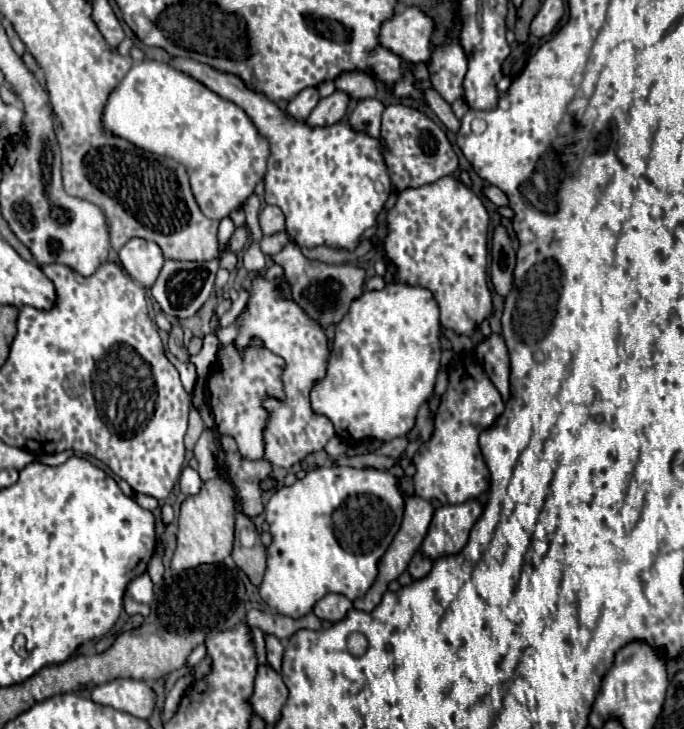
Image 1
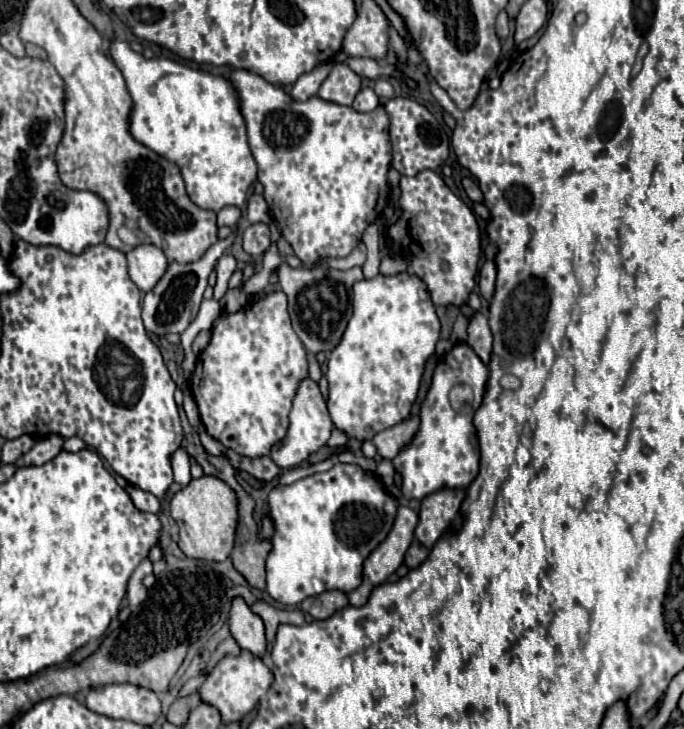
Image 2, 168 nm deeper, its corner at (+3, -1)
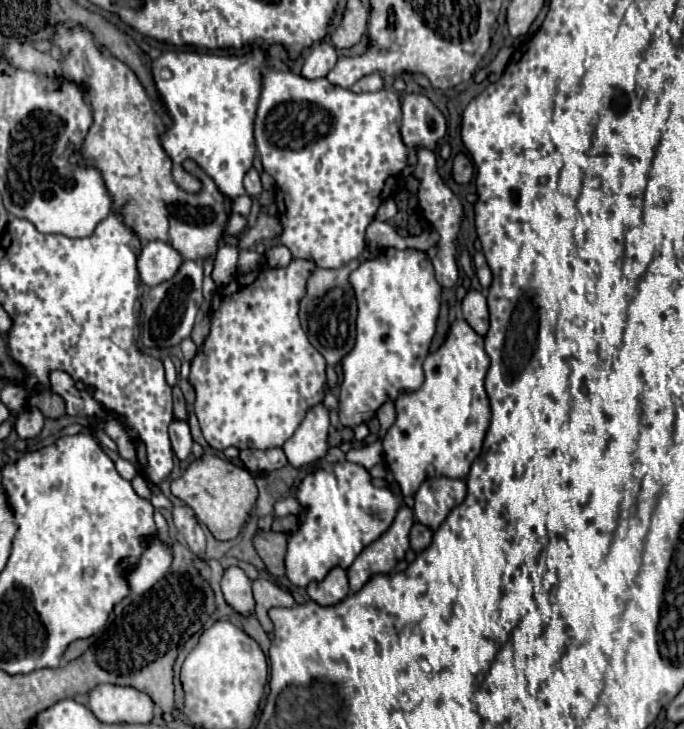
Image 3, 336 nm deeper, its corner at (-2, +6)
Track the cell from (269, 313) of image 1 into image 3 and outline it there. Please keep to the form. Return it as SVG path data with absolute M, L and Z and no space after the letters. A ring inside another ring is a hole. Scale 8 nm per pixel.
M314 406L298 426L294 436L282 446L284 454L288 456L288 462L294 468L300 468L304 464L312 464L324 458L328 452L328 428L330 418L326 406Z

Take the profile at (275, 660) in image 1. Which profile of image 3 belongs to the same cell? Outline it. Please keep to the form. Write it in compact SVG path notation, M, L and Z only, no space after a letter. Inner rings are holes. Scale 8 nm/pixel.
M230 566L224 570L222 576L222 592L226 602L242 614L254 612L254 598L252 598L252 580L244 574L242 568Z

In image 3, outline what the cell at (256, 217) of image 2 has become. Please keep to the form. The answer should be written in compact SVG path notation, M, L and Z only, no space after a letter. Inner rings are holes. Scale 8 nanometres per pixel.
M250 168L244 176L244 188L246 194L252 198L258 198L258 194L262 192L262 184L260 184L260 174L256 172L256 168Z

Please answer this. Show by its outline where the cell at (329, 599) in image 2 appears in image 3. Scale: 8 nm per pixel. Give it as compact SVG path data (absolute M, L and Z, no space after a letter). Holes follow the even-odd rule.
M332 568L328 574L326 574L326 580L320 580L320 582L310 582L308 588L306 588L308 596L322 604L322 606L332 606L332 604L338 604L340 600L344 600L350 592L348 588L348 576L346 576L346 570L342 568Z

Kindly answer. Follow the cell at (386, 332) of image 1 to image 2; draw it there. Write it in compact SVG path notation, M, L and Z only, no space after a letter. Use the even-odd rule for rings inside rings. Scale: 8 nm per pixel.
M399 273L393 277L377 275L369 281L359 281L353 285L353 293L353 315L349 319L345 335L341 337L341 343L329 353L327 361L327 407L339 431L365 441L373 439L379 431L395 427L409 419L411 407L419 393L425 363L435 353L441 324L425 283L417 277L411 277L409 273Z

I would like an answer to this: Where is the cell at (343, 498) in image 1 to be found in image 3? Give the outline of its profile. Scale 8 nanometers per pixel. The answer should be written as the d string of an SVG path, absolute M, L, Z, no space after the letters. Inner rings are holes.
M340 462L334 466L332 472L316 470L312 474L308 474L300 482L296 496L300 500L300 504L304 506L304 514L302 514L300 528L294 534L290 534L290 540L288 540L286 576L292 584L302 586L302 588L308 586L312 580L322 580L328 574L328 570L334 566L348 568L354 562L354 558L370 542L374 542L382 532L388 530L388 526L392 524L392 520L400 508L400 500L388 488L372 486L368 470L358 464L352 464L352 462Z

